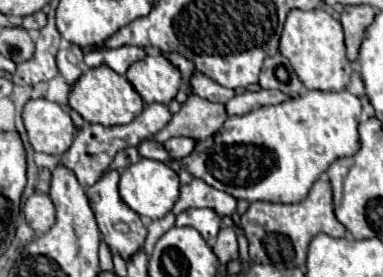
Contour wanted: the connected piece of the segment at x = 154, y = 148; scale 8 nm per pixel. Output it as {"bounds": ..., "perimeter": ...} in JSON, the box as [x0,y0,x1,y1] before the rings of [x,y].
{"bounds":[137,139,169,161],"perimeter":[[[143,139],[139,145],[137,145],[137,151],[139,155],[147,157],[147,159],[155,159],[155,161],[169,161],[169,153],[165,151],[165,147],[161,143],[157,143],[155,139]]]}

